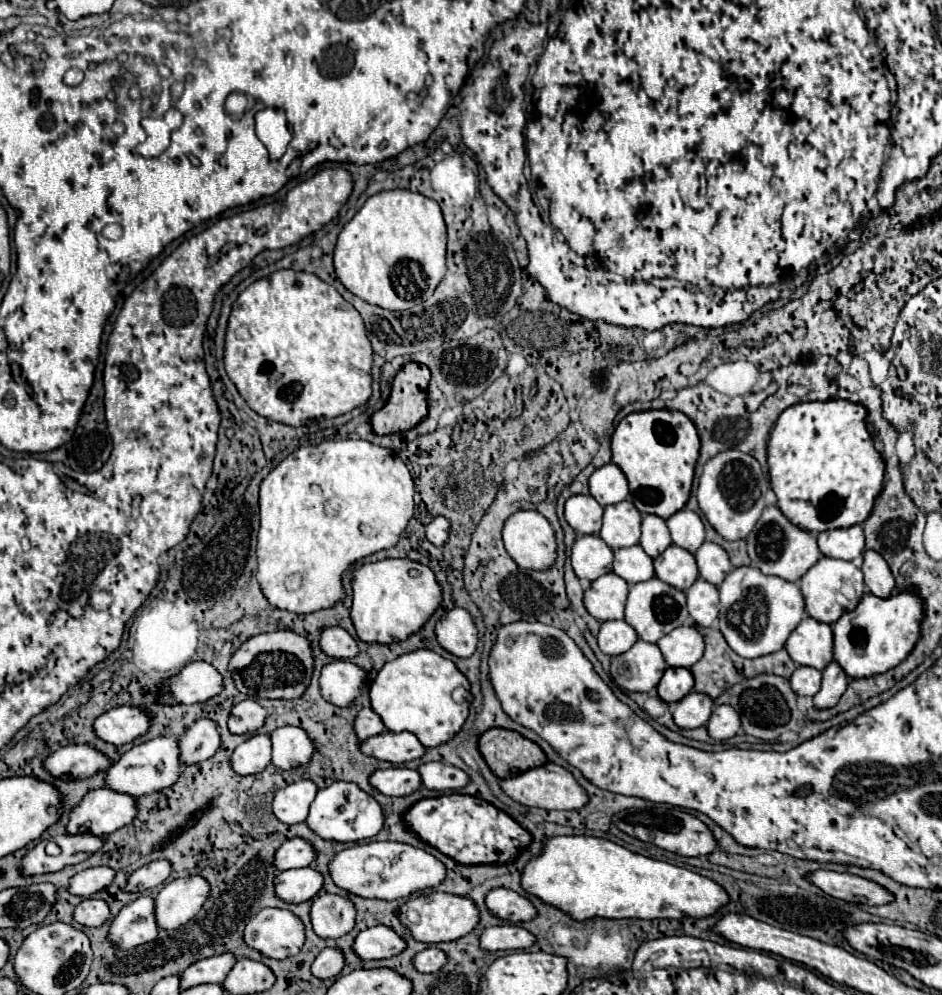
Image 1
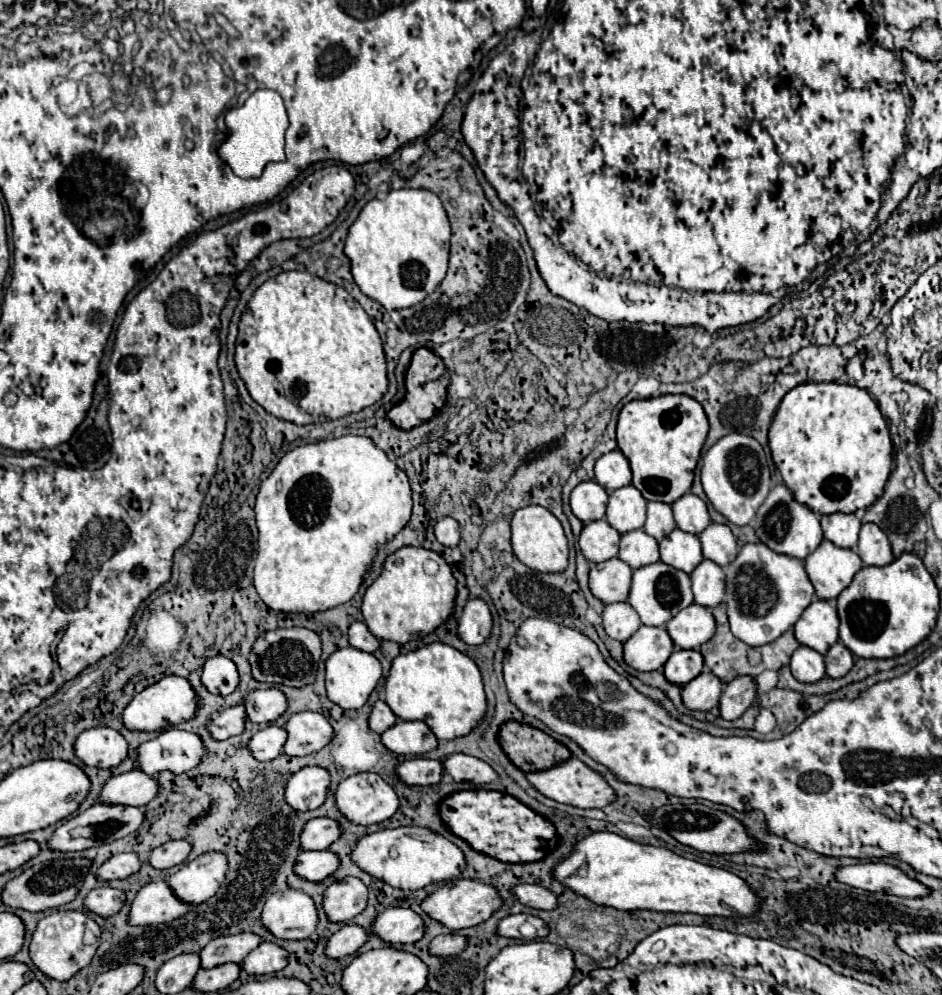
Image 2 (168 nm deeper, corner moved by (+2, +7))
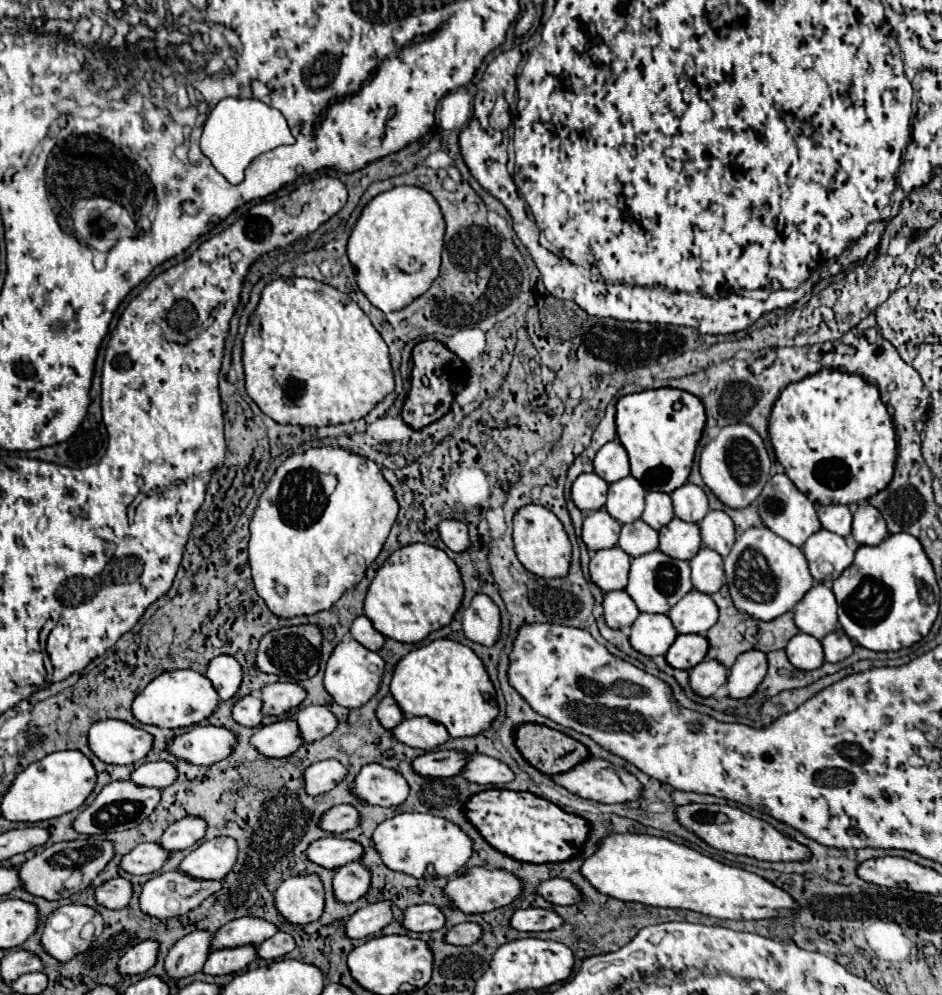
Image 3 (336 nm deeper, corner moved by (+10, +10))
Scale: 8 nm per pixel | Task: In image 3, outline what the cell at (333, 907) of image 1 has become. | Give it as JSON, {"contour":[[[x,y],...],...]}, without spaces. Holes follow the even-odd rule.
{"contour":[[[348,863],[344,867],[340,867],[334,875],[334,893],[336,899],[342,903],[352,903],[358,901],[370,887],[370,869],[360,863]]]}

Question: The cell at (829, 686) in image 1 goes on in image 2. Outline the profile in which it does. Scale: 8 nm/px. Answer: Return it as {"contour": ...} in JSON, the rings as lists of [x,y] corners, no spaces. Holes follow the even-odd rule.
{"contour":[[[836,642],[824,654],[824,662],[826,662],[826,678],[840,678],[848,674],[848,670],[854,666],[854,656],[842,642]]]}

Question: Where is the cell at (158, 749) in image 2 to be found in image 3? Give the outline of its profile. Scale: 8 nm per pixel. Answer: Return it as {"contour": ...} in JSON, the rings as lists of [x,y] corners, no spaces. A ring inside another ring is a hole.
{"contour":[[[194,725],[186,733],[176,735],[168,751],[194,765],[214,765],[226,759],[236,745],[236,733],[226,727]]]}

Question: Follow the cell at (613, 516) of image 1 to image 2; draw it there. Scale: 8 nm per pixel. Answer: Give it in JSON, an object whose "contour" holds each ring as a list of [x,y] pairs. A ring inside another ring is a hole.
{"contour":[[[634,486],[618,488],[610,494],[606,506],[606,522],[620,534],[628,534],[644,526],[646,500]]]}

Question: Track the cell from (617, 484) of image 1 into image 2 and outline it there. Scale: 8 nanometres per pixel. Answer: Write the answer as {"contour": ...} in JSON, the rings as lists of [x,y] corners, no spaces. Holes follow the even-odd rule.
{"contour":[[[612,450],[604,456],[600,456],[600,460],[596,460],[594,474],[596,474],[594,480],[608,494],[622,488],[622,486],[628,486],[632,482],[632,472],[630,472],[628,460],[620,450]]]}

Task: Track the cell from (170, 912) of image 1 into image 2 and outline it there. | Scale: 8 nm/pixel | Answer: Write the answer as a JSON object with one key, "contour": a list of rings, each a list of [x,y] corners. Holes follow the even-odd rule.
{"contour":[[[206,852],[196,860],[188,862],[176,874],[172,874],[168,878],[168,886],[172,888],[178,900],[196,906],[218,892],[226,870],[228,870],[228,862],[224,854]]]}

